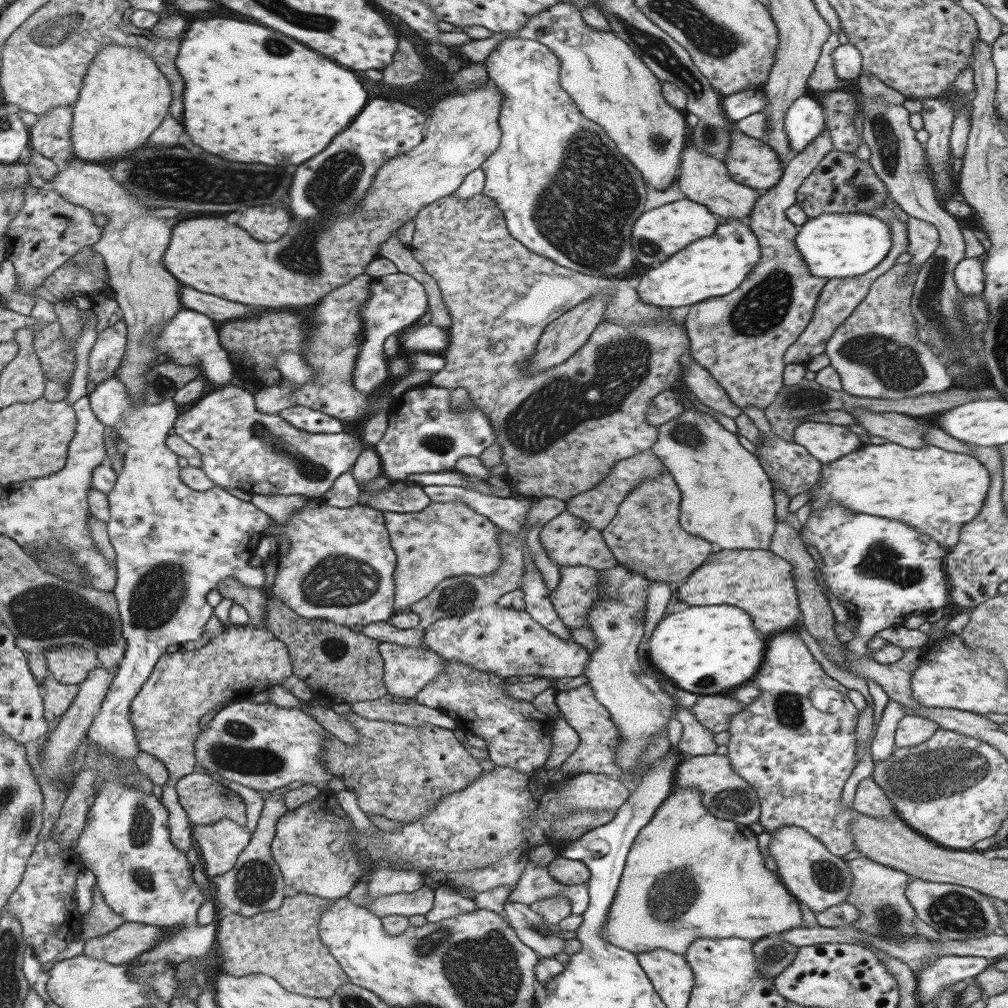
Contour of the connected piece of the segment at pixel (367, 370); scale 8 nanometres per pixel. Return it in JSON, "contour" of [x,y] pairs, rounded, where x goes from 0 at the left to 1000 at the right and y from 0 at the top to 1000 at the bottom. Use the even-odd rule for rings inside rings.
{"contour":[[[394,270],[393,272],[370,276],[370,280],[366,284],[366,296],[356,306],[356,313],[360,318],[358,331],[360,331],[361,337],[356,351],[352,355],[350,367],[348,367],[348,383],[363,391],[382,383],[388,377],[382,354],[380,354],[382,335],[410,322],[424,309],[425,300],[422,288],[408,274]]]}

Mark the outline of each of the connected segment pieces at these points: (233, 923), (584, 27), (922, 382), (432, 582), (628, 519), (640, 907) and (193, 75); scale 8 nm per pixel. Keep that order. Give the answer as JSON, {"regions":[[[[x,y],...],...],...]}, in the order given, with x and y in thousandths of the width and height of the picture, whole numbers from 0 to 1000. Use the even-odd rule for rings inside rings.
{"regions":[[[[294,886],[282,890],[275,903],[248,910],[221,906],[212,927],[215,944],[219,948],[216,964],[231,969],[261,966],[271,970],[284,984],[325,992],[338,976],[346,976],[314,925],[318,904],[322,904],[330,894]]],[[[552,2],[535,14],[527,16],[518,28],[511,32],[514,38],[531,40],[543,47],[553,57],[555,85],[568,98],[576,114],[593,123],[600,134],[610,143],[616,155],[634,170],[640,184],[652,188],[660,188],[672,181],[674,153],[682,144],[684,130],[680,122],[680,112],[666,107],[656,95],[653,78],[636,62],[633,55],[618,40],[604,31],[589,30],[577,20],[575,10],[569,4]]],[[[902,260],[886,263],[864,282],[856,298],[820,336],[817,350],[840,391],[890,397],[944,384],[944,375],[932,353],[914,335],[903,311],[903,294],[910,271],[910,265]]],[[[459,498],[427,499],[417,508],[382,508],[379,512],[393,555],[390,610],[406,607],[406,600],[424,591],[439,574],[457,570],[485,571],[498,560],[493,538],[495,525]]],[[[662,466],[627,484],[611,505],[610,513],[595,527],[611,558],[643,576],[665,578],[680,573],[702,552],[711,548],[711,542],[705,542],[701,536],[686,532],[674,523],[674,501],[674,486]]],[[[672,781],[667,783],[663,791],[659,792],[658,796],[655,796],[655,799],[650,803],[644,815],[632,826],[619,856],[620,859],[615,867],[610,889],[606,894],[606,898],[604,898],[604,904],[602,904],[602,910],[600,910],[600,916],[598,916],[596,929],[606,938],[612,938],[612,940],[622,942],[626,946],[646,944],[646,942],[654,940],[664,942],[668,946],[677,947],[682,942],[682,938],[691,931],[730,931],[748,935],[761,928],[797,919],[790,891],[781,885],[779,878],[775,876],[769,865],[759,861],[757,850],[755,850],[755,845],[751,840],[749,825],[735,816],[722,815],[703,808],[697,797],[695,797],[695,789],[691,781]]],[[[227,18],[193,20],[182,34],[174,65],[184,79],[182,127],[203,151],[231,161],[273,165],[285,159],[299,163],[318,151],[362,105],[364,93],[350,71],[318,58],[301,44],[247,22]]]]}

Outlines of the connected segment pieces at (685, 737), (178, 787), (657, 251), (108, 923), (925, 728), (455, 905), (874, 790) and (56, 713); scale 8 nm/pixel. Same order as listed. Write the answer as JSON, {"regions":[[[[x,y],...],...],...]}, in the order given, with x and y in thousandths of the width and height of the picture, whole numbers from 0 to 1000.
{"regions":[[[[672,699],[668,709],[678,720],[670,741],[679,751],[704,749],[709,746],[711,739],[707,735],[707,727],[691,716],[683,701]]],[[[189,767],[181,770],[173,780],[176,788],[176,796],[182,802],[189,818],[211,817],[217,812],[227,812],[235,815],[237,819],[244,819],[243,800],[239,791],[220,777],[211,774],[205,767]]],[[[680,196],[638,209],[632,214],[625,228],[626,254],[630,260],[632,258],[636,262],[651,263],[680,246],[685,240],[705,235],[713,220],[717,218],[709,216],[701,205]]],[[[95,877],[90,880],[90,887],[92,887],[92,898],[86,906],[82,907],[76,927],[76,931],[82,934],[88,933],[88,931],[96,931],[96,929],[104,929],[104,927],[112,925],[116,919],[124,916],[120,908],[112,905],[102,895]]],[[[896,709],[887,726],[888,740],[889,742],[910,740],[918,736],[930,722],[932,722],[930,717],[912,709]]],[[[444,877],[436,879],[430,884],[430,887],[430,900],[421,909],[423,915],[431,916],[446,909],[461,907],[473,902],[468,892],[451,887],[451,883]]],[[[858,771],[850,778],[845,801],[862,812],[888,811],[888,806],[876,783],[864,772]]],[[[51,670],[45,673],[43,677],[45,690],[42,693],[42,708],[48,715],[59,711],[70,698],[70,694],[76,688],[76,679],[61,679],[57,677]]]]}

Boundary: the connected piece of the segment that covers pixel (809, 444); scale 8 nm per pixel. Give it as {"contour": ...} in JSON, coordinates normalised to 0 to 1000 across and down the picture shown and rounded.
{"contour":[[[802,417],[788,425],[787,438],[801,446],[813,460],[822,461],[855,442],[850,433],[838,423]]]}

